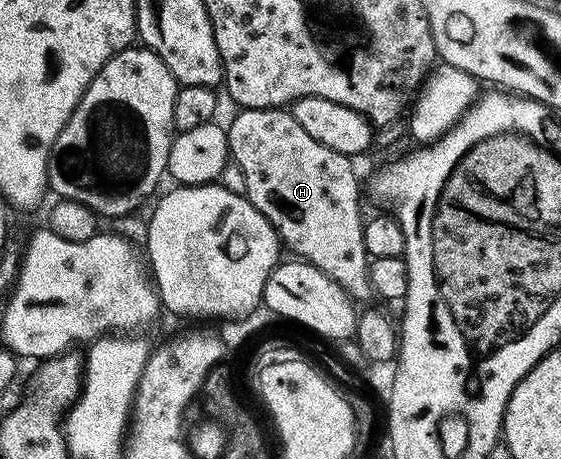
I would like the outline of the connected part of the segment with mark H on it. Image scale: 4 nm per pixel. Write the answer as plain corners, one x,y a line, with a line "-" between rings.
242,108
236,113
238,116
234,118
230,124
227,124
229,133
229,154
232,163
237,164
243,172
244,181
246,182
246,196
255,206
255,210
259,210
259,214
263,214
263,218
267,218
267,222
271,222
271,226
281,238
281,243
286,249
289,248
294,257
303,259
309,264
314,264
316,268
328,270
329,277
341,287
345,293
354,301
360,302
368,296
374,295
374,290
369,284
368,267
353,268
356,264
364,265
367,260
365,243
363,242
363,219
361,220
361,192
363,196
363,184
357,181
357,172
353,169
354,161
348,156
339,154
335,150
331,150
327,146
323,146
323,142
315,142
315,138
311,138
311,134
307,134
307,130
303,130
303,126
299,126
299,122
295,122
292,111
285,108
264,108
263,110
255,110
254,108

